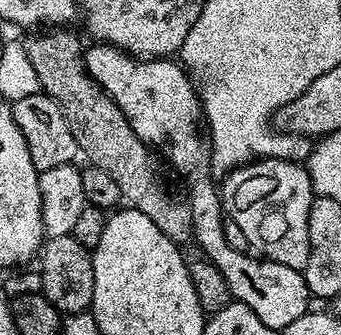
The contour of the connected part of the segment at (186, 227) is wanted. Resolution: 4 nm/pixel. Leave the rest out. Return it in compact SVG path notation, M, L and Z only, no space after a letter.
M58 27L47 32L50 33L47 37L30 35L27 36L30 38L25 38L26 54L36 71L39 90L60 107L68 123L68 131L72 131L72 139L76 139L79 154L83 158L86 156L89 164L104 167L104 171L112 175L116 187L120 187L122 201L129 208L148 215L148 219L152 219L152 223L156 223L168 239L175 243L189 242L194 232L189 204L182 202L181 205L162 190L161 183L154 178L155 154L151 146L145 145L134 134L124 111L120 111L110 94L105 93L92 79L86 69L84 44L70 31L69 28Z

